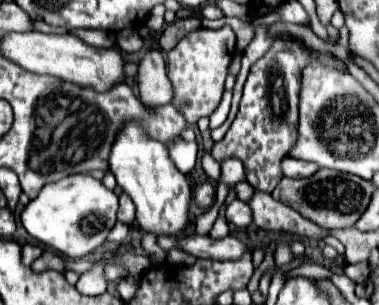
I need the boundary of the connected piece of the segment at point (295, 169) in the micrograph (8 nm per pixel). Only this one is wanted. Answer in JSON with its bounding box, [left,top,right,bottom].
[282,158,320,178]

